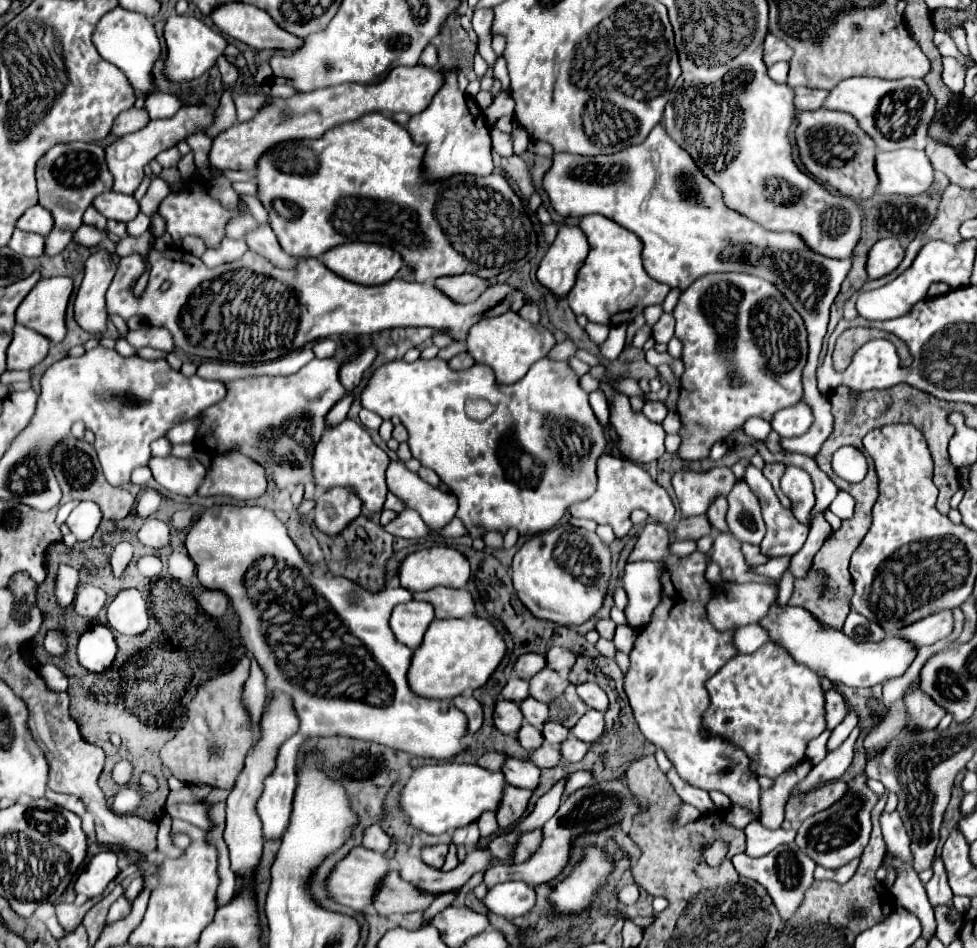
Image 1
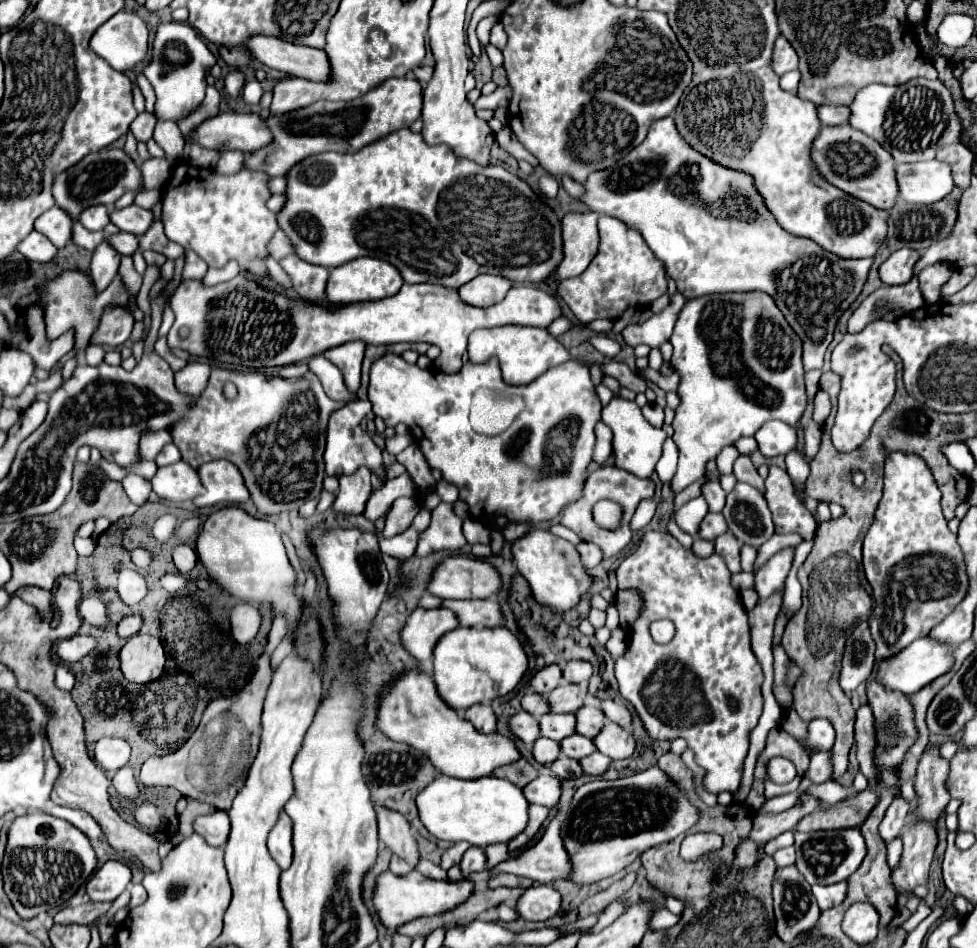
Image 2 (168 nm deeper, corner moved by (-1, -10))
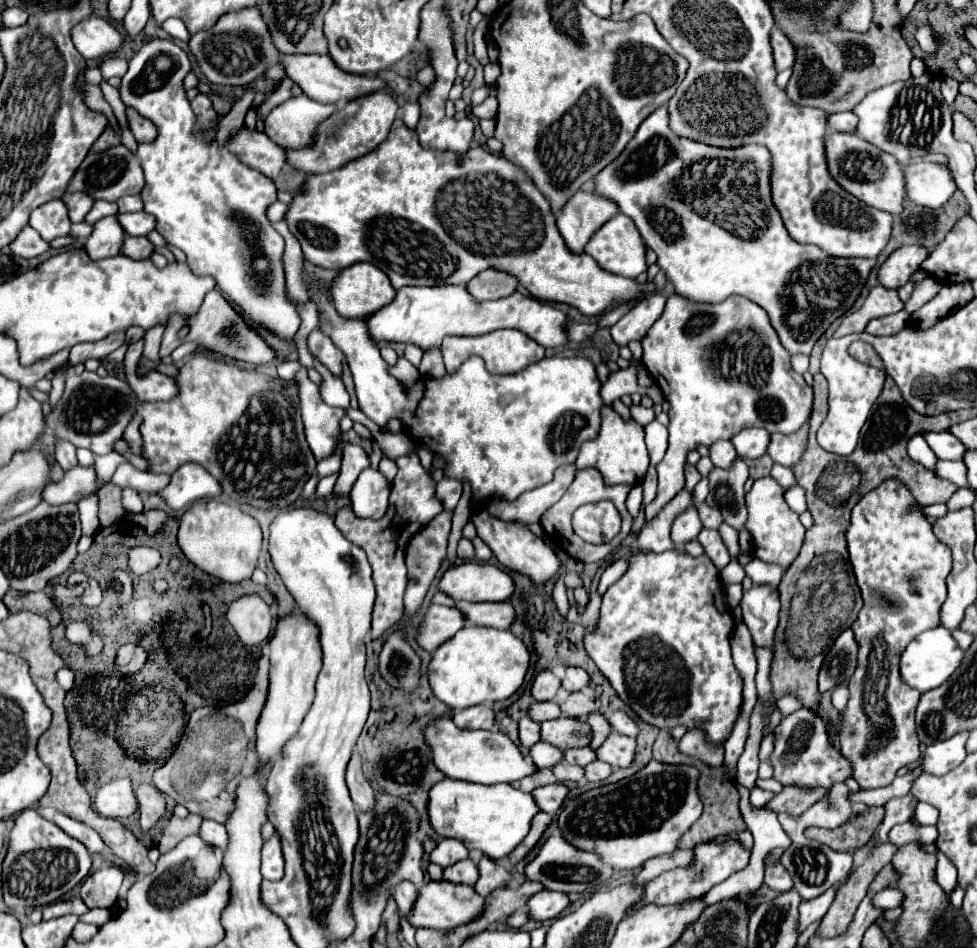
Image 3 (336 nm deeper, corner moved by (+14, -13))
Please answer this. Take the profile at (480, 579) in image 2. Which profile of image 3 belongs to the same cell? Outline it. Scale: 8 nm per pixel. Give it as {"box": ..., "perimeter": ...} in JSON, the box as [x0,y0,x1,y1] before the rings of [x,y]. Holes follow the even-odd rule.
{"box":[439,561,515,601],"perimeter":[[[469,561],[447,569],[439,589],[455,601],[509,601],[515,583],[495,565]]]}

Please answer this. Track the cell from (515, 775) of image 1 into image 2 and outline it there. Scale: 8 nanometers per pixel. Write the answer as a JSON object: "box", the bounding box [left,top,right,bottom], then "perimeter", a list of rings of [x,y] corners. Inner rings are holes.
{"box":[524,776,560,808],"perimeter":[[[538,776],[524,788],[524,796],[530,804],[552,808],[560,798],[560,780],[556,776]]]}

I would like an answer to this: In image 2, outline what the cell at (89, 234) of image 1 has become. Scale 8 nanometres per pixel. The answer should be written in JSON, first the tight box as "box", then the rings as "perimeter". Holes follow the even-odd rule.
{"box":[108,232,138,256],"perimeter":[[[118,232],[118,234],[110,236],[108,244],[118,254],[126,254],[126,256],[130,256],[134,250],[138,250],[138,238],[134,234],[128,234],[128,232]]]}

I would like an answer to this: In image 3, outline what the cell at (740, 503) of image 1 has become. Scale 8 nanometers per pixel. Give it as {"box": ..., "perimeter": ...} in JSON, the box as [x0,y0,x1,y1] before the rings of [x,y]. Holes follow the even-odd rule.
{"box":[707,457,749,531],"perimeter":[[[741,457],[733,461],[731,469],[717,469],[713,467],[709,473],[709,497],[707,503],[717,507],[723,513],[723,521],[741,531],[747,521],[747,507],[745,507],[745,491],[743,485],[749,477],[749,469]]]}

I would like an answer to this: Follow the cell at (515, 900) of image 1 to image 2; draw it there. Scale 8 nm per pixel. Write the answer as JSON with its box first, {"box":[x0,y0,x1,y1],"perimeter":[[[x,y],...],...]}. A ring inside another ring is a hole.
{"box":[516,886,560,920],"perimeter":[[[530,886],[516,902],[516,912],[524,920],[548,920],[560,910],[560,894],[548,886]]]}

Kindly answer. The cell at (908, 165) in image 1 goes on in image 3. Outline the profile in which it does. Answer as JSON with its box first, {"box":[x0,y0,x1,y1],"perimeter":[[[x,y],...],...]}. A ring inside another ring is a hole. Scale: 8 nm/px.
{"box":[905,163,957,209],"perimeter":[[[943,163],[907,165],[905,179],[907,179],[907,199],[921,207],[937,209],[945,205],[957,191],[951,169],[949,165]]]}

